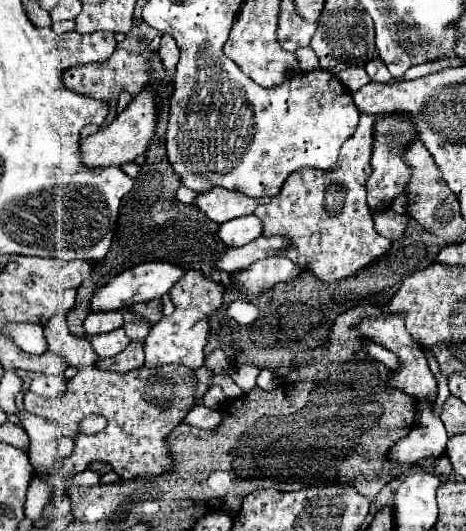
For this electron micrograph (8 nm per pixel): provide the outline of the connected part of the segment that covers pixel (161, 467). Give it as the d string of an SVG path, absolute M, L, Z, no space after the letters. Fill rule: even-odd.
M53 316L51 322L45 324L45 340L51 352L61 354L69 364L77 366L77 374L67 382L65 396L47 400L35 396L33 392L25 394L25 410L29 414L55 422L63 436L75 440L71 456L59 460L57 474L63 480L71 480L95 460L111 464L113 472L119 476L119 482L135 478L155 478L165 474L165 470L169 470L169 466L173 464L165 438L171 434L173 428L183 424L183 418L197 404L195 370L189 370L187 366L141 366L125 374L101 370L97 366L99 358L97 354L93 354L89 338L71 336L65 316ZM87 414L105 416L105 430L93 436L79 434L79 420Z

